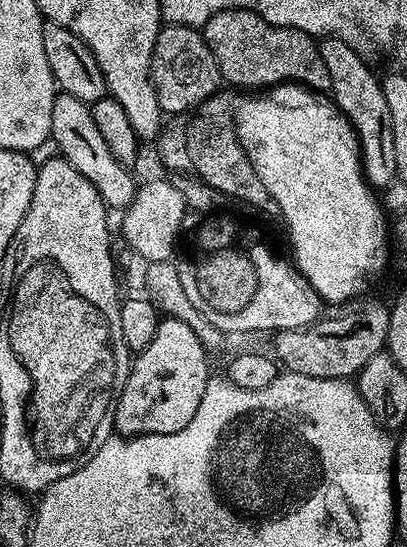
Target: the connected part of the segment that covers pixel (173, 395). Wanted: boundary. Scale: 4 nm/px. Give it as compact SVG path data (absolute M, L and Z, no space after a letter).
M164 316L149 347L134 354L131 370L125 379L125 387L121 391L118 403L115 404L114 432L125 437L144 437L173 435L173 431L181 431L181 427L186 427L193 415L197 415L197 407L201 407L201 399L205 395L205 387L209 380L207 358L209 352L194 334L193 327L175 317Z

